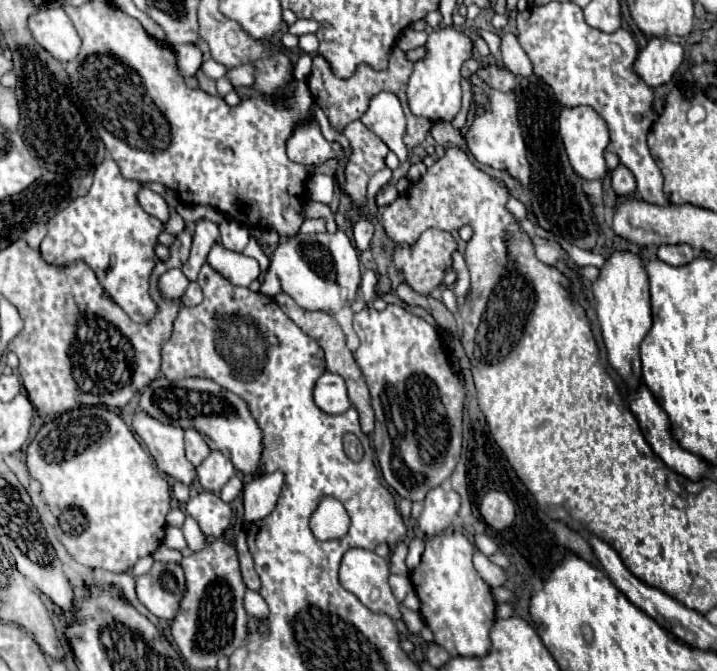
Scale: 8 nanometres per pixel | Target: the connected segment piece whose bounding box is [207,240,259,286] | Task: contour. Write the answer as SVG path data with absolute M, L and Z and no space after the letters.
M219 240L213 244L207 262L235 286L249 286L259 276L257 260L227 250Z

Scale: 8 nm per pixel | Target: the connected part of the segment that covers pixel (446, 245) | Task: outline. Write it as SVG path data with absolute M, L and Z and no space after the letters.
M429 228L425 230L419 240L409 246L409 248L395 248L393 252L393 260L395 266L403 272L405 282L419 294L429 294L431 290L435 290L437 286L441 286L445 274L449 268L453 268L453 258L451 254L457 250L457 240L453 238L451 232L447 230L439 230L439 228Z

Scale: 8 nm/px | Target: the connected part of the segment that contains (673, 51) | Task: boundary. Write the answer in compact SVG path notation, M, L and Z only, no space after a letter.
M651 38L635 60L635 72L651 86L667 84L683 62L683 48L669 38Z

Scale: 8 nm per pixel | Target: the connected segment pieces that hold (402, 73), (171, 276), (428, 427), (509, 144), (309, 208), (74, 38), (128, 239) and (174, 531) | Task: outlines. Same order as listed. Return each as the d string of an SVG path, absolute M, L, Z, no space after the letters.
M395 48L391 52L391 58L389 58L389 68L387 70L381 70L381 72L375 72L373 68L369 66L359 66L357 72L351 76L351 78L335 78L327 60L323 56L315 56L313 58L313 68L311 68L311 74L307 76L307 84L309 84L309 90L313 94L313 100L315 104L325 112L325 116L329 118L329 124L337 130L337 132L343 132L345 130L345 124L353 122L353 120L359 120L367 106L369 106L369 100L377 94L377 92L393 92L395 96L399 96L401 100L401 106L405 110L405 116L407 116L407 136L427 136L431 126L433 126L433 120L429 118L417 118L415 114L411 114L409 106L407 106L407 98L405 98L405 90L407 90L407 80L413 72L413 62L407 60L405 52L401 48Z
M169 270L159 280L159 288L167 298L181 298L185 294L187 284L189 284L189 280L185 278L185 274L181 270Z
M389 304L377 312L367 308L355 314L355 334L359 336L359 348L355 360L367 380L371 392L371 406L375 410L373 444L379 466L387 484L401 496L413 502L421 502L425 494L445 482L455 470L463 444L463 402L465 386L449 362L449 354L437 334L437 330L423 318L411 314L403 306Z
M475 74L471 76L471 82L481 86L483 92L487 94L491 108L487 114L477 116L473 126L467 132L467 144L471 154L477 158L477 162L493 166L493 168L503 168L507 170L513 178L517 178L525 188L529 188L529 176L531 176L531 166L527 162L527 148L525 148L525 140L521 136L521 128L517 122L517 102L515 102L515 94L503 94L497 90L491 90L483 80L479 80Z
M305 200L305 204L303 204L303 216L305 218L325 218L327 220L327 230L329 232L335 232L337 230L335 220L333 220L333 212L329 210L327 204Z
M47 8L29 18L33 38L59 62L69 62L81 48L81 38L63 8Z
M107 156L95 168L91 190L83 198L75 198L47 222L41 258L57 268L67 268L73 260L83 260L95 272L107 296L119 304L133 322L145 324L159 310L149 294L149 278L157 264L155 246L163 232L163 222L139 206L137 192L141 186L137 180L125 180L115 160Z
M167 526L163 544L165 544L167 548L173 548L173 550L183 550L183 548L187 546L187 542L185 542L185 536L183 536L181 528L173 528L173 526Z

